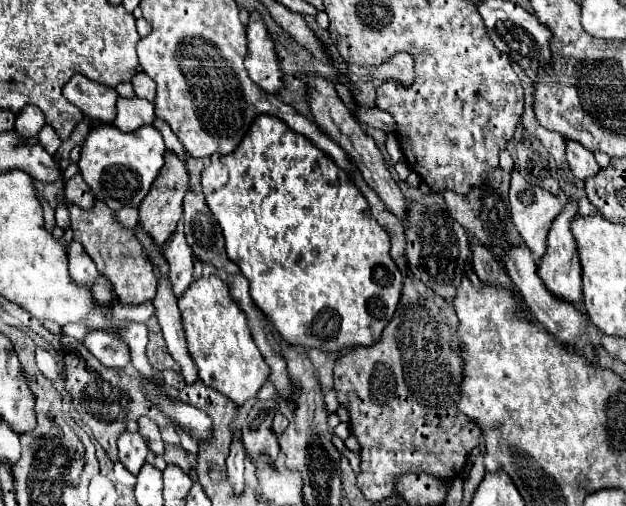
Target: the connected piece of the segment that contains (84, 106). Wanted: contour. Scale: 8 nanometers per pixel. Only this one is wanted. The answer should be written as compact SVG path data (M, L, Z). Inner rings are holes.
M73 75L63 87L63 95L69 103L79 107L85 117L103 123L111 123L115 119L115 101L119 95L113 87L103 87L83 75Z

